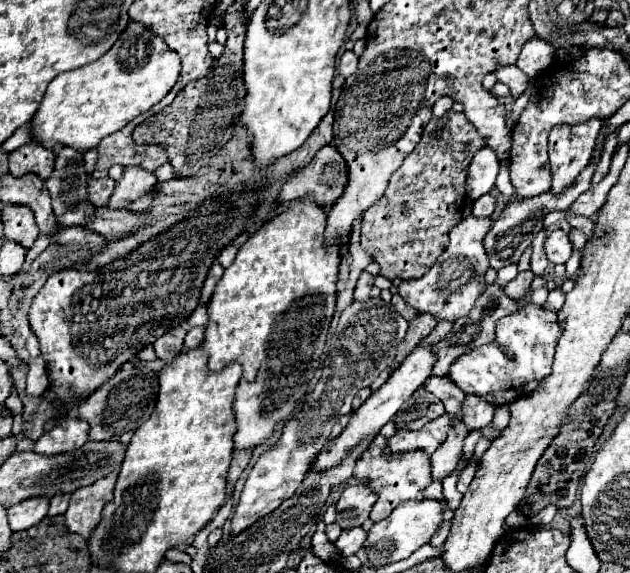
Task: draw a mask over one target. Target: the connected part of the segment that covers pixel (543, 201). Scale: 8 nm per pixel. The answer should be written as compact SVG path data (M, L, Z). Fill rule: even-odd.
M582 172L574 186L570 186L570 190L566 190L566 194L562 198L558 198L558 202L552 202L550 194L540 194L538 198L514 198L512 202L506 204L506 208L502 210L500 218L492 224L492 228L488 230L488 234L484 236L484 250L488 254L490 266L494 270L500 270L502 266L508 266L512 262L518 262L522 252L530 246L530 242L534 240L534 236L542 230L542 218L552 212L552 210L566 210L580 194L584 194L590 188L590 180L592 176L586 176L586 172Z

